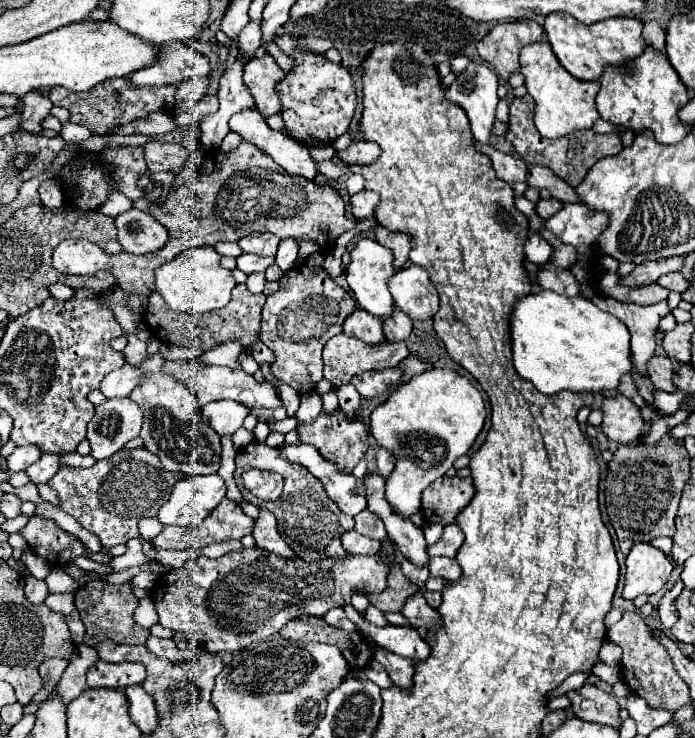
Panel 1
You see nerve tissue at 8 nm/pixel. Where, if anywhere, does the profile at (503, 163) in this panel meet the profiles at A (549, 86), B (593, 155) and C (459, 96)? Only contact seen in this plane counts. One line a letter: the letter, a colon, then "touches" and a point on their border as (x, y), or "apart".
A: apart
B: touches (523, 160)
C: touches (482, 144)

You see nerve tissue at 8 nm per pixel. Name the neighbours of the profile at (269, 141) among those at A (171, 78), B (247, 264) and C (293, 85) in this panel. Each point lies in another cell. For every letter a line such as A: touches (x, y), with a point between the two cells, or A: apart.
A: apart
B: apart
C: touches (294, 138)

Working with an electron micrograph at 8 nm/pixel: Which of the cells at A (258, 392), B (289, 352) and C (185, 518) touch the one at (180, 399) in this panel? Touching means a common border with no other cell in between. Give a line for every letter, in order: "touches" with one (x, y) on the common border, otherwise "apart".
A: touches (181, 383)
B: apart
C: touches (200, 474)

